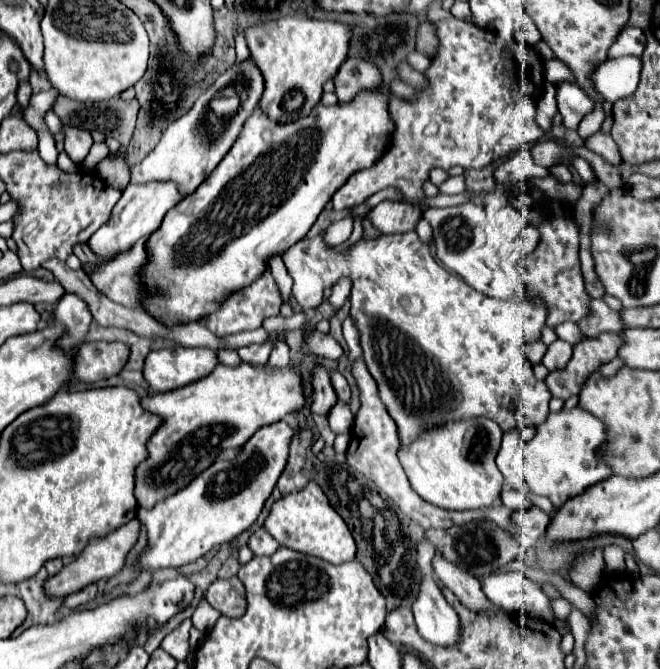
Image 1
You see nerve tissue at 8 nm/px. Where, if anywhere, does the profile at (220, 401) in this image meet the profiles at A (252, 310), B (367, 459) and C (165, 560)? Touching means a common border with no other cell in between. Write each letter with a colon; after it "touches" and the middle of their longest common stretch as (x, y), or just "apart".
A: apart
B: apart
C: touches (181, 489)

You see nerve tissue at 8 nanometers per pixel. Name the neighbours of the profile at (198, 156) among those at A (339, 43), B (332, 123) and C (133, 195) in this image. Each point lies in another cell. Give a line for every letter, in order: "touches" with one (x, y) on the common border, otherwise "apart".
A: touches (260, 75)
B: touches (224, 155)
C: touches (160, 181)

